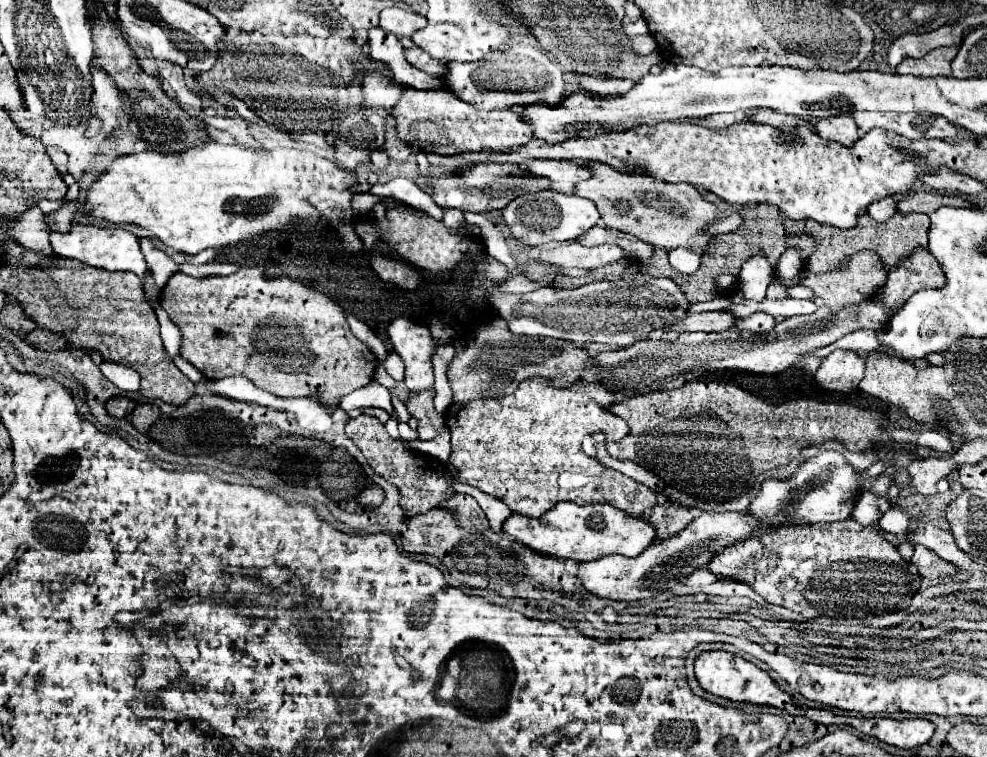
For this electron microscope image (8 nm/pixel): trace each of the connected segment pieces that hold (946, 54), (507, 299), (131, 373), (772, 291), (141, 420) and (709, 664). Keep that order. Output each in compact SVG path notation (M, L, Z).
M951 45L951 47L937 47L937 49L929 51L921 59L905 59L897 67L897 73L909 73L909 75L917 75L917 77L949 75L951 73L949 63L957 55L957 51L959 51L959 47L955 47L955 45Z
M669 277L649 281L595 281L577 289L541 287L531 293L505 295L491 293L491 305L509 323L509 329L519 335L567 339L573 343L609 343L629 347L639 339L649 339L649 333L661 327L671 327L685 319L689 301L679 285Z
M113 361L101 363L101 373L119 389L123 391L137 391L139 389L139 373L135 369L129 369L129 365L117 365Z
M778 279L772 281L766 291L766 298L771 300L781 300L787 296L787 287L782 285Z
M139 403L131 413L131 423L137 431L145 433L153 425L153 421L157 421L157 417L159 417L159 407L149 403Z
M703 651L697 659L695 659L695 677L699 681L699 685L719 697L731 699L731 701L749 701L749 703L757 703L761 705L761 669L735 655L729 651Z

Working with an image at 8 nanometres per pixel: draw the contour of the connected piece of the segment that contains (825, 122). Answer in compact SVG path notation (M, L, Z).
M839 115L839 117L829 117L821 119L817 125L817 135L825 141L837 141L839 145L853 145L859 139L859 127L853 123L851 115Z

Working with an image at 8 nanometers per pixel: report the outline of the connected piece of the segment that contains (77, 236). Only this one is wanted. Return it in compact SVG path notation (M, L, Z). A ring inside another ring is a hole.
M73 223L69 233L49 233L49 241L57 255L63 255L69 259L79 259L81 263L85 263L89 267L101 267L107 271L133 271L139 277L143 277L143 273L147 269L147 263L139 249L137 237L125 229Z

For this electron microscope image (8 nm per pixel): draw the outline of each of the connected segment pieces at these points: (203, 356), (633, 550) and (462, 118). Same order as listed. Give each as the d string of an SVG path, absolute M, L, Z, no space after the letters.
M241 267L237 273L227 275L227 277L215 275L215 277L203 277L203 279L197 279L197 277L191 277L187 273L177 271L175 275L169 277L167 285L161 289L159 303L167 311L169 319L181 331L181 357L187 359L191 365L195 365L207 379L223 379L223 377L231 377L231 375L243 375L249 381L253 381L257 387L261 387L261 389L265 389L265 391L269 391L277 397L311 397L313 395L313 397L319 397L325 405L335 407L343 395L367 385L373 379L373 373L375 373L375 367L377 367L377 357L371 353L371 349L367 345L363 345L351 333L347 319L345 319L345 311L333 299L329 299L325 293L319 293L317 289L303 285L301 281L293 281L289 277L269 279L269 277L265 277L265 273L259 267Z
M557 503L549 509L541 519L511 515L503 523L503 533L515 537L517 541L525 543L529 549L549 555L549 557L563 557L575 561L593 561L597 557L607 555L623 555L623 557L637 557L641 555L655 539L653 523L643 517L629 517L629 513L619 511L607 503L593 503L587 507L575 503Z
M403 91L403 99L393 107L395 131L401 141L421 151L437 155L459 155L465 151L513 151L533 137L533 129L515 111L479 111L459 99L443 97L435 91Z

